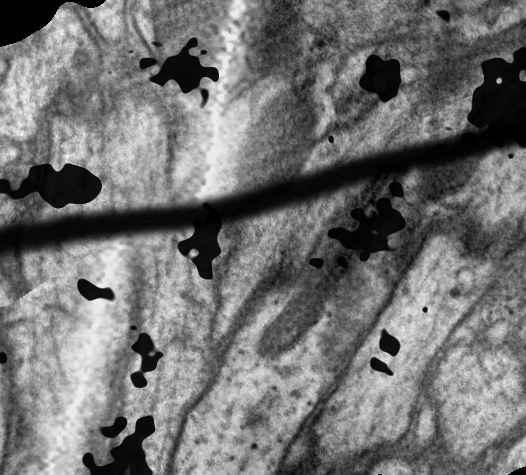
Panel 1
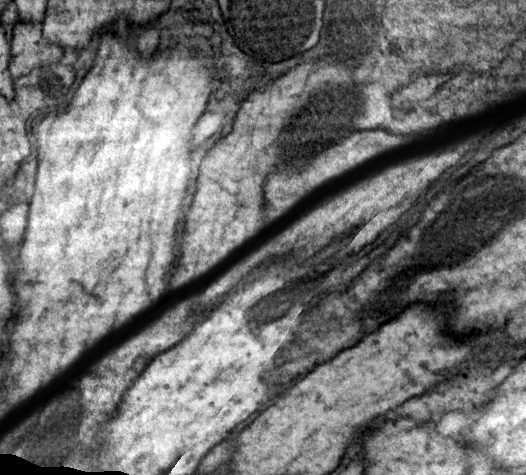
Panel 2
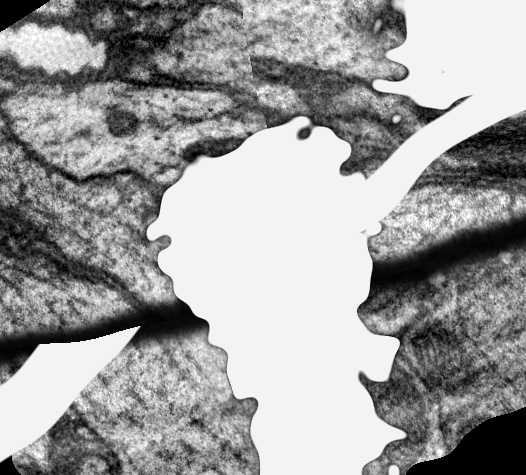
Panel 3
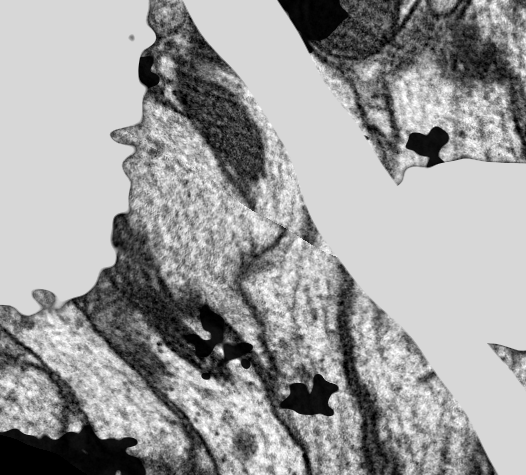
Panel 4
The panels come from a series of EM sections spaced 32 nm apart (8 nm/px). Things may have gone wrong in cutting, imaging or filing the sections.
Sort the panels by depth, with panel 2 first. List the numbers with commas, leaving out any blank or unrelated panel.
2, 1, 4, 3

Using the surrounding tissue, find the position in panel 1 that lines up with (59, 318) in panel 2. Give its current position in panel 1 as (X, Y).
(49, 352)

